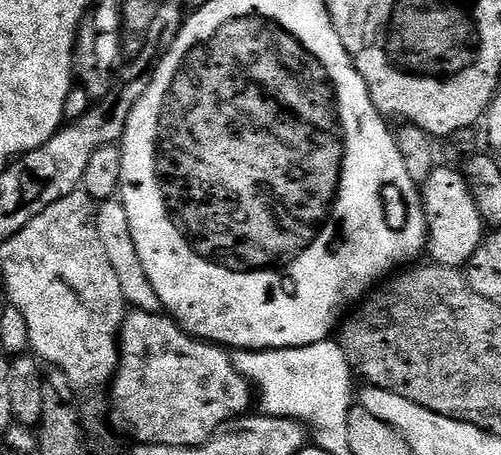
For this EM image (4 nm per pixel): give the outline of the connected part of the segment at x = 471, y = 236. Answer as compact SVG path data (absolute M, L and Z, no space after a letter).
M437 166L431 171L429 178L425 178L421 186L421 195L423 213L427 219L426 255L434 263L446 268L462 269L473 258L485 235L481 210L477 210L477 202L473 202L467 179L458 167Z

